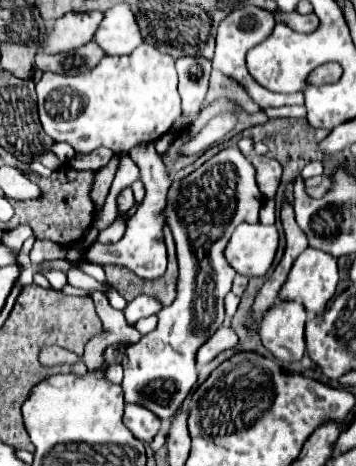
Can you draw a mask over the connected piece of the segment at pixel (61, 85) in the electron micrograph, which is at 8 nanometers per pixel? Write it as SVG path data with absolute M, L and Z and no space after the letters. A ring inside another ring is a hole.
M139 45L129 55L103 57L97 67L75 77L45 73L37 83L37 97L43 131L55 141L67 141L77 153L97 147L131 151L133 145L153 143L181 115L175 59L151 45Z

